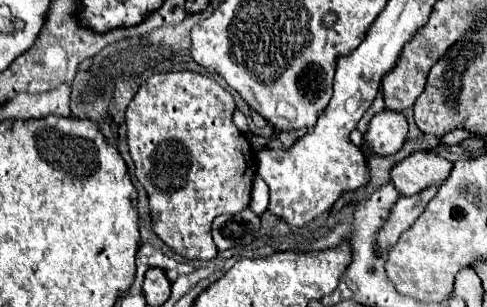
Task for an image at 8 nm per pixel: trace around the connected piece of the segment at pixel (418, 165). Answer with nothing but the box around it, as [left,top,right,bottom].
[390,152,452,196]

